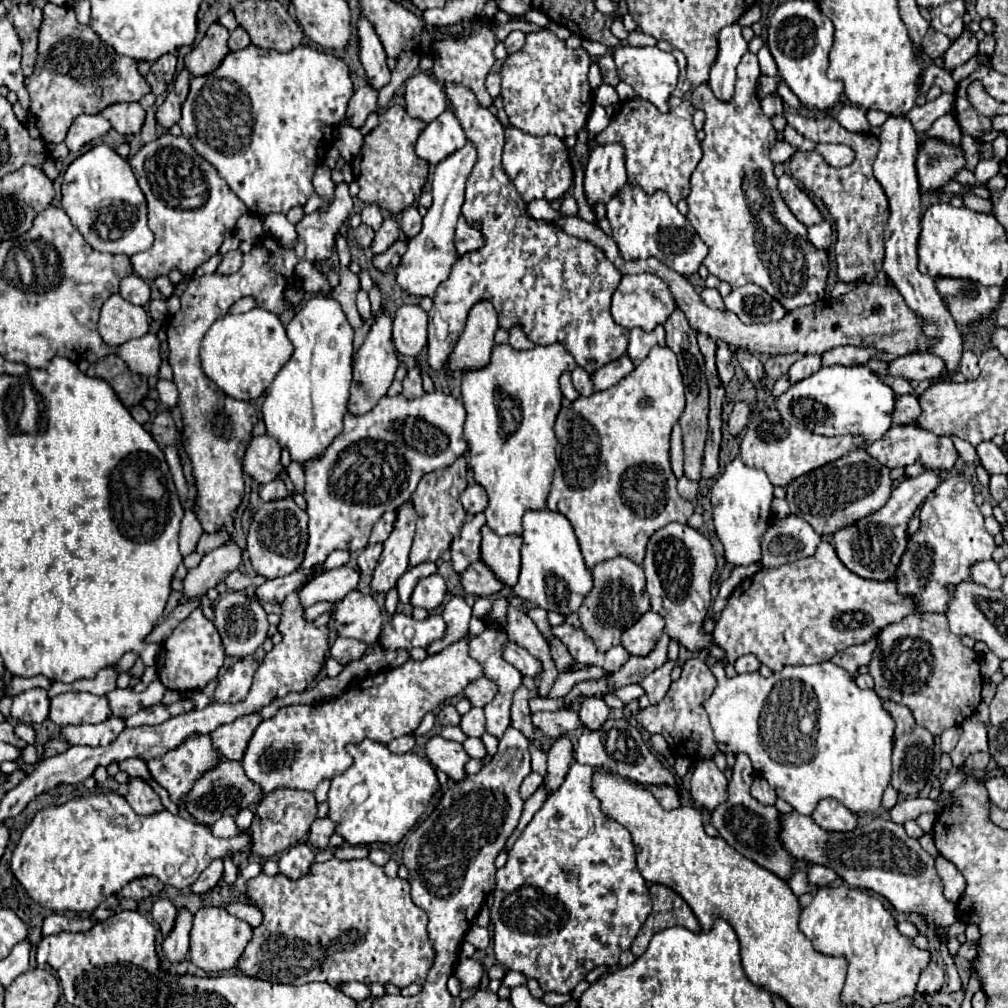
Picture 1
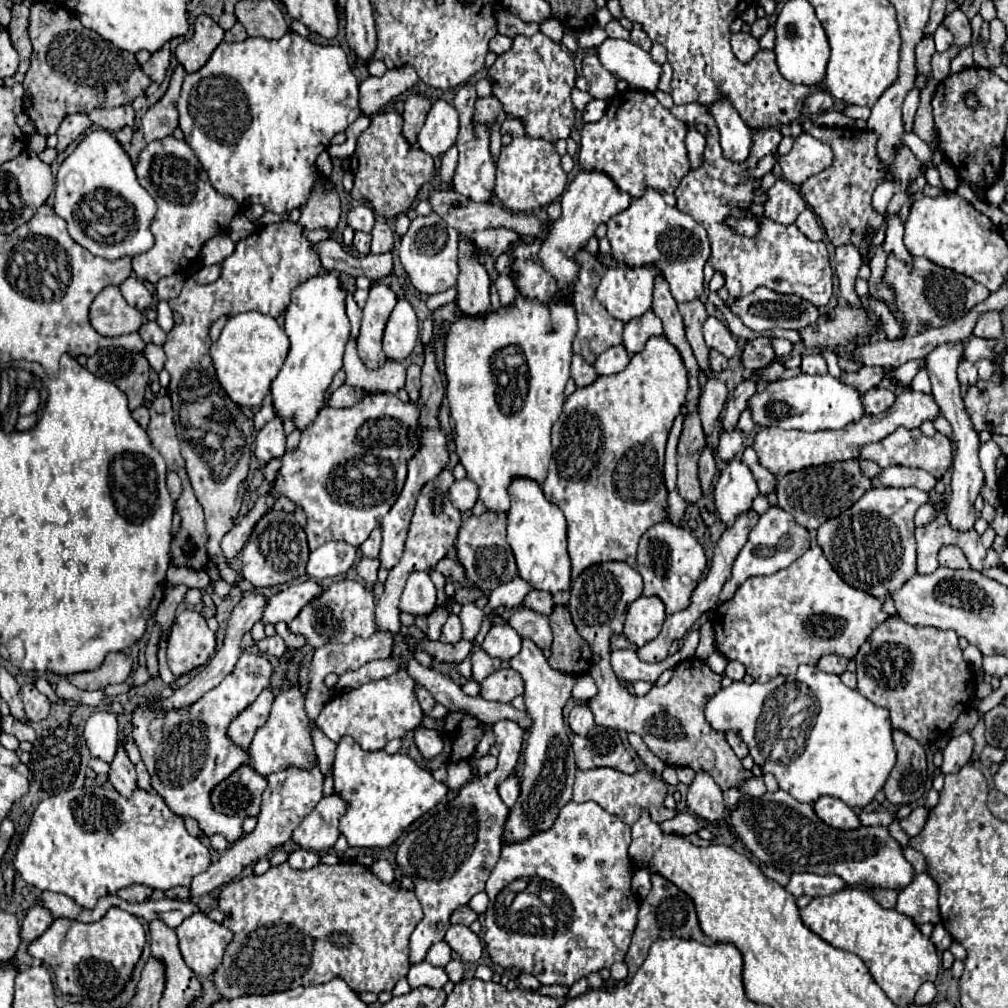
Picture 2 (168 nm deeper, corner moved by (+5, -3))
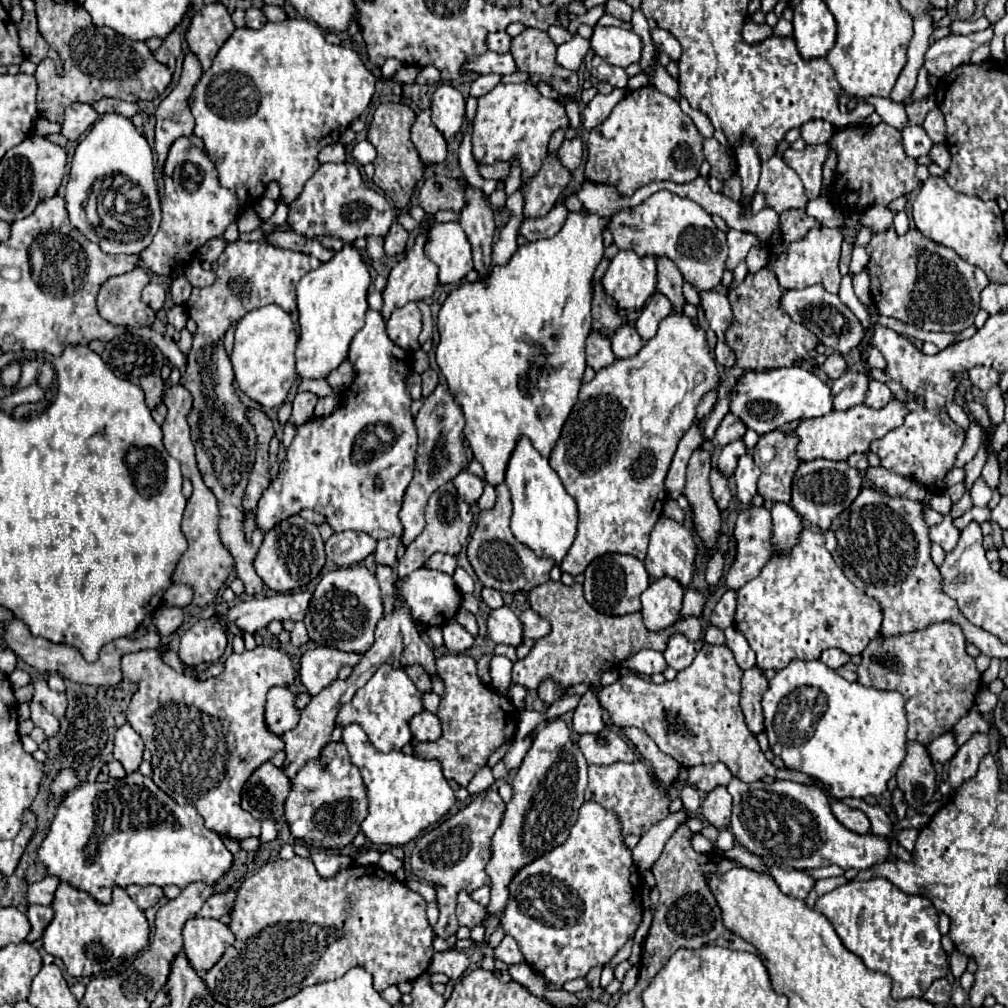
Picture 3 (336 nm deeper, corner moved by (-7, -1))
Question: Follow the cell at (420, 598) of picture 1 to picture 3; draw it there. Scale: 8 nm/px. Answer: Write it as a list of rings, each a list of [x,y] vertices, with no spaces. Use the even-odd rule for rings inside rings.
[[[430,568],[414,570],[412,574],[408,574],[408,578],[396,580],[396,598],[400,598],[404,604],[408,604],[412,620],[416,624],[424,624],[424,626],[444,626],[446,622],[450,622],[456,616],[456,612],[462,604],[462,592],[454,584],[452,576],[438,572],[438,570],[430,570]]]

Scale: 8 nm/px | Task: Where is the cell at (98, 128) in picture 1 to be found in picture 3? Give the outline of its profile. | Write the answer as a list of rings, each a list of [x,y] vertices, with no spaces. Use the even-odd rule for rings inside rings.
[[[74,102],[72,106],[68,106],[68,110],[64,112],[64,122],[62,122],[62,134],[68,140],[78,140],[94,122],[96,122],[98,114],[90,104],[82,104],[82,102]]]

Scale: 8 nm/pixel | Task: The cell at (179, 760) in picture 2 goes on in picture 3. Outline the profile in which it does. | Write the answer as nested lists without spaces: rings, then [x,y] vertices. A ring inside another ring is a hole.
[[[162,644],[156,650],[142,650],[122,658],[124,682],[138,684],[136,694],[130,700],[128,722],[142,736],[144,746],[152,752],[152,780],[178,804],[192,804],[204,818],[206,826],[216,834],[234,840],[244,840],[250,836],[258,838],[260,820],[240,808],[240,794],[250,774],[268,762],[276,752],[284,750],[284,740],[278,734],[272,734],[268,726],[264,726],[264,702],[266,692],[272,686],[288,686],[294,682],[296,672],[292,662],[286,652],[270,646],[258,646],[242,654],[232,654],[226,660],[226,668],[220,676],[198,680],[178,674],[174,668],[164,664],[162,656],[166,650],[168,648]]]

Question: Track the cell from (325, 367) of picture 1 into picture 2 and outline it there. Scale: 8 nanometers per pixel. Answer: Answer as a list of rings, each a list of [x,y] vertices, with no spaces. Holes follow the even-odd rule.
[[[318,274],[292,292],[292,302],[286,308],[284,332],[290,338],[288,358],[270,386],[272,406],[276,416],[286,422],[292,420],[296,430],[314,424],[320,410],[326,406],[326,392],[334,374],[342,368],[344,346],[350,336],[350,322],[344,312],[344,290],[340,280],[332,274]]]

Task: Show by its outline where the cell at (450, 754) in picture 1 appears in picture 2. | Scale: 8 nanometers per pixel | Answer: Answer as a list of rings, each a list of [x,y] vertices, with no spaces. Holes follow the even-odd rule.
[[[424,726],[416,728],[414,742],[416,742],[416,746],[418,746],[418,750],[420,750],[420,754],[424,756],[426,762],[434,760],[444,750],[444,742],[440,740],[440,734],[436,730],[428,730]]]

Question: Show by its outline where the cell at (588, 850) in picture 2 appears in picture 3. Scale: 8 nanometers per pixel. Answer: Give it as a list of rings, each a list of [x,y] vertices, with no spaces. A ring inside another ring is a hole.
[[[584,802],[568,840],[524,866],[510,882],[510,900],[502,914],[504,932],[518,942],[524,960],[556,986],[586,976],[590,968],[610,962],[642,924],[640,890],[630,880],[632,870],[638,868],[632,862],[632,852],[622,844],[620,830],[622,826],[614,812],[596,802]]]

